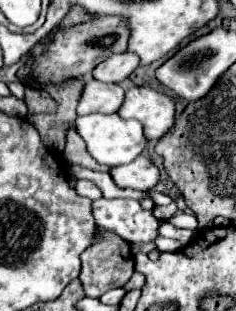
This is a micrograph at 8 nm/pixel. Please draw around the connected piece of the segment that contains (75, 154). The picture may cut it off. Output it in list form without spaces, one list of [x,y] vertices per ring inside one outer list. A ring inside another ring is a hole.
[[[68,131],[64,157],[66,157],[66,161],[70,161],[70,165],[82,165],[82,167],[92,169],[92,171],[110,171],[108,165],[100,165],[98,161],[94,161],[90,157],[90,153],[84,149],[82,137],[76,131]]]

